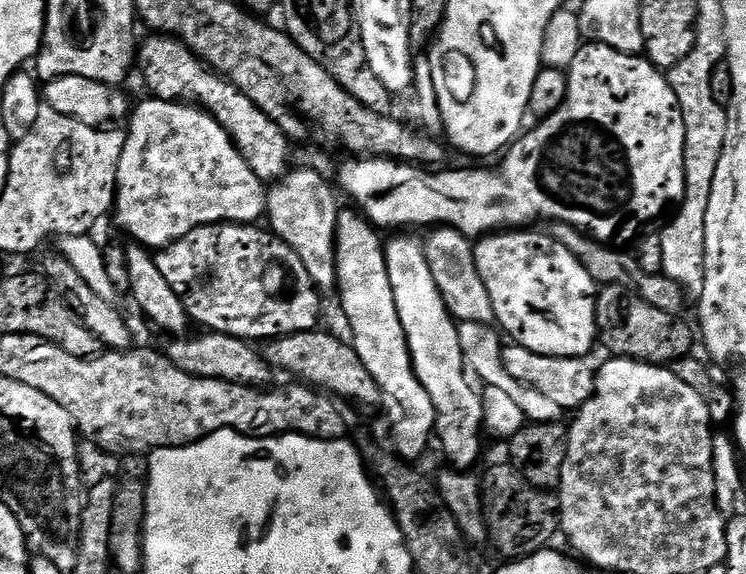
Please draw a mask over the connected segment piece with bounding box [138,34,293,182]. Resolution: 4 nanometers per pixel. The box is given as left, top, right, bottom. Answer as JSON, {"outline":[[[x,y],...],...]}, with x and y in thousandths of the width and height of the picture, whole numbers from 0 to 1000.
{"outline":[[[204,59],[200,64],[200,70],[194,77],[192,71],[185,84],[185,125],[188,118],[194,150],[204,159],[200,162],[212,174],[256,178],[272,188],[306,230],[324,275],[330,275],[330,282],[349,314],[379,314],[389,298],[386,277],[391,272],[393,253],[386,235],[373,220],[373,213],[358,202],[324,157],[319,157],[319,150],[314,150],[302,132],[267,105],[235,63]]]}

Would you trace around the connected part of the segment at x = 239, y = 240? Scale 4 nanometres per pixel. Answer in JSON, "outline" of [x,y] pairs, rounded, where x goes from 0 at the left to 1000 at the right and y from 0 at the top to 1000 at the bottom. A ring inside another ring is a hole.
{"outline":[[[277,390],[265,401],[260,401],[255,408],[249,408],[239,422],[233,422],[227,432],[213,434],[208,441],[209,462],[212,470],[217,470],[217,484],[223,484],[223,491],[228,491],[228,498],[233,498],[233,512],[239,512],[239,519],[247,528],[247,538],[252,542],[253,552],[259,559],[263,557],[269,566],[269,573],[280,578],[296,578],[298,582],[308,582],[316,585],[320,592],[334,596],[358,596],[369,592],[377,585],[391,585],[397,578],[416,578],[425,570],[424,564],[429,557],[429,516],[430,503],[416,484],[416,477],[410,474],[410,463],[405,463],[405,449],[399,449],[399,443],[394,443],[394,436],[381,418],[375,416],[369,404],[355,401],[347,404],[347,395],[336,390]]]}

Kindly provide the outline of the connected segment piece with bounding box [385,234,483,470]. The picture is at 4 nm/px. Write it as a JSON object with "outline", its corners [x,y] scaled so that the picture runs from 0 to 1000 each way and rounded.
{"outline":[[[531,408],[516,427],[519,449],[519,470],[523,476],[523,495],[528,507],[528,526],[532,528],[534,551],[539,559],[539,571],[544,577],[547,608],[551,613],[552,636],[558,657],[571,683],[576,686],[576,697],[582,702],[583,714],[583,761],[591,774],[597,794],[603,801],[605,814],[614,819],[627,819],[635,810],[646,777],[647,747],[647,704],[645,685],[630,672],[631,660],[626,646],[626,634],[619,617],[618,596],[614,591],[615,566],[610,552],[597,533],[597,523],[587,505],[587,495],[576,472],[576,460],[571,456],[568,423],[555,408]]]}

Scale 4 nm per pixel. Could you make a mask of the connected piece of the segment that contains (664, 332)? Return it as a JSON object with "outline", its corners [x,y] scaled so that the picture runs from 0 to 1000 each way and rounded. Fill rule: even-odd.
{"outline":[[[812,495],[803,503],[799,517],[799,584],[803,598],[810,599],[810,606],[826,624],[839,627],[859,627],[863,634],[883,634],[898,638],[906,627],[916,627],[929,618],[928,605],[936,599],[930,584],[930,571],[917,559],[916,549],[882,540],[882,533],[871,533],[854,509],[846,502],[835,502],[832,495]]]}

